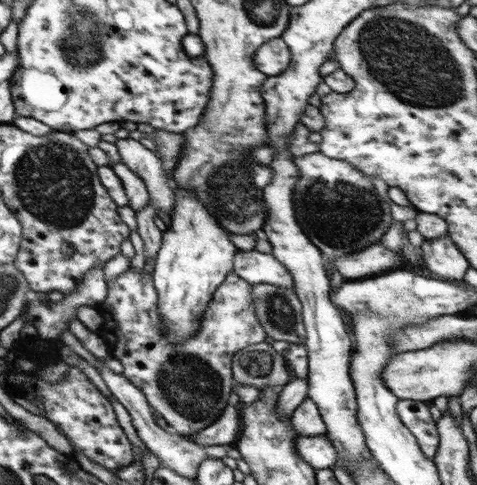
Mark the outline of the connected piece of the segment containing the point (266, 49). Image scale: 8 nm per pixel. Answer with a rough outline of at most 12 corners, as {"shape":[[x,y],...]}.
{"shape":[[280,36],[258,47],[256,68],[278,77],[291,52]]}

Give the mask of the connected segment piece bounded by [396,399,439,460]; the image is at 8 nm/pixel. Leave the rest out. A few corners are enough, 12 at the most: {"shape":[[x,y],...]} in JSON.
{"shape":[[399,399],[402,424],[433,460],[439,432],[429,403]]}

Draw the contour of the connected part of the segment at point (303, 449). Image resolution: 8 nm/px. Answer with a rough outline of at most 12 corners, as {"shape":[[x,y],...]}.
{"shape":[[325,435],[294,439],[298,456],[312,468],[329,469],[337,450]]}

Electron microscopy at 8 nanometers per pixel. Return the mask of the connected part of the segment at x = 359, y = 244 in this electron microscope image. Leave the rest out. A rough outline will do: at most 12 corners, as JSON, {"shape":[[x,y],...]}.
{"shape":[[320,152],[294,157],[302,232],[329,258],[394,223],[372,179]]}

